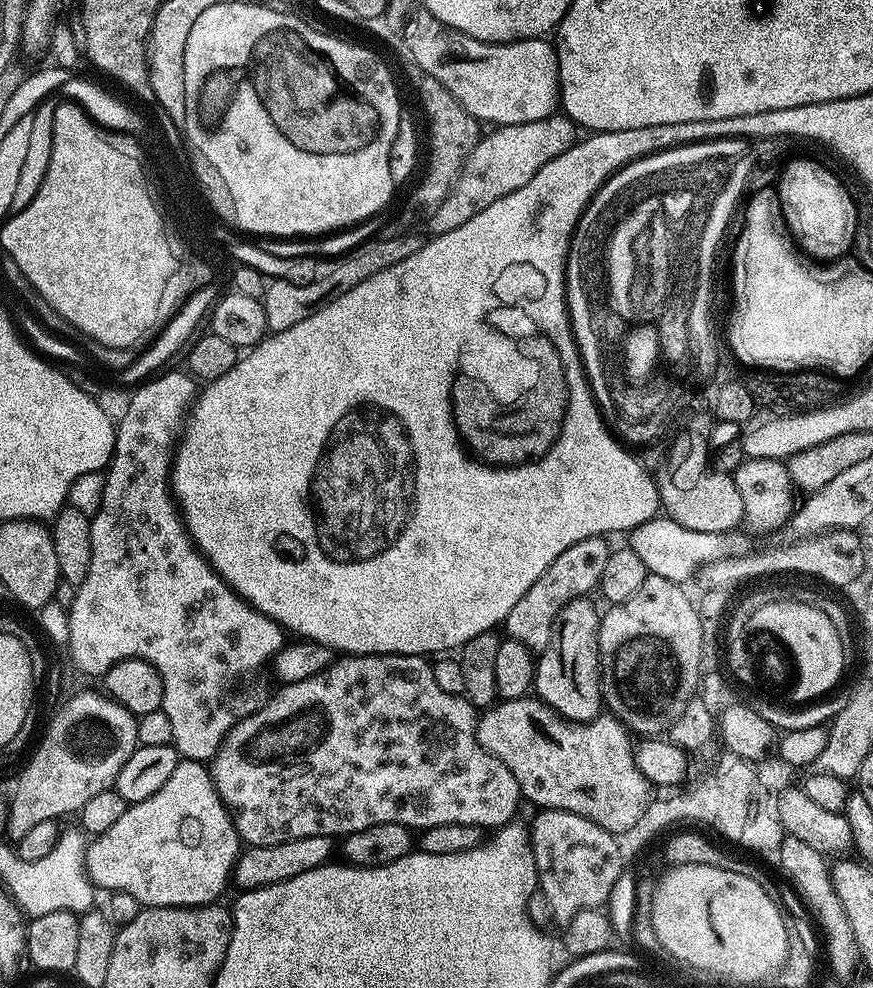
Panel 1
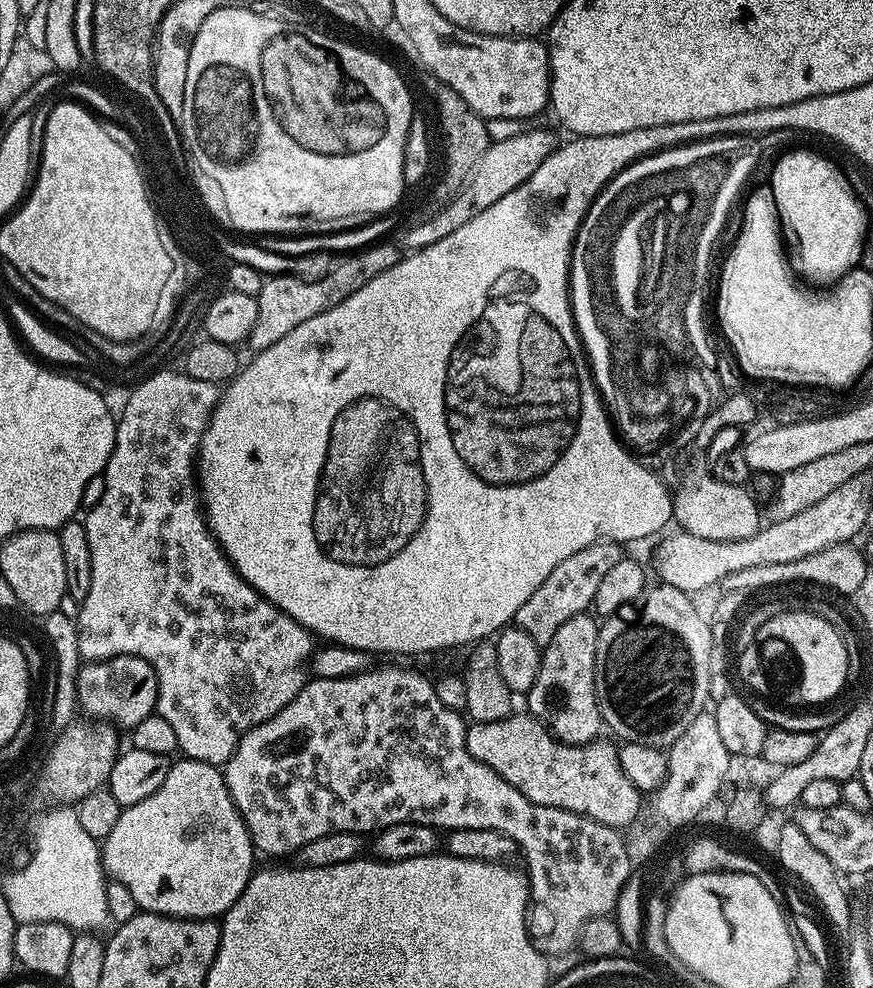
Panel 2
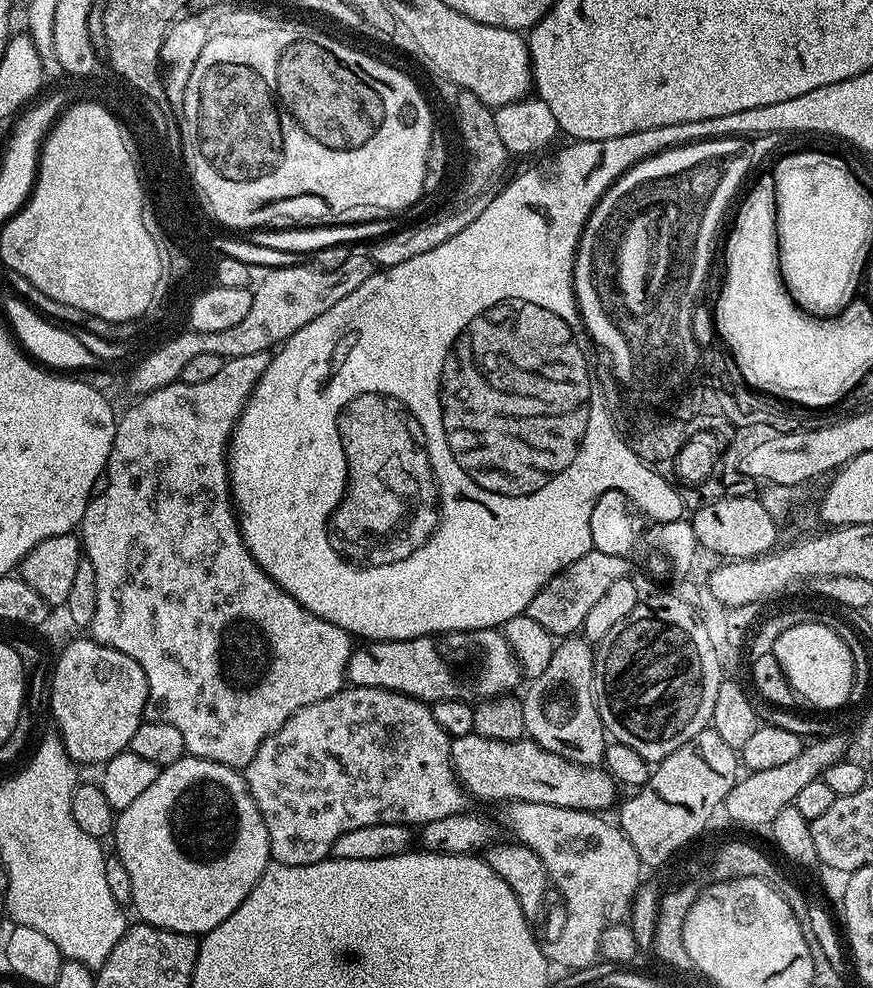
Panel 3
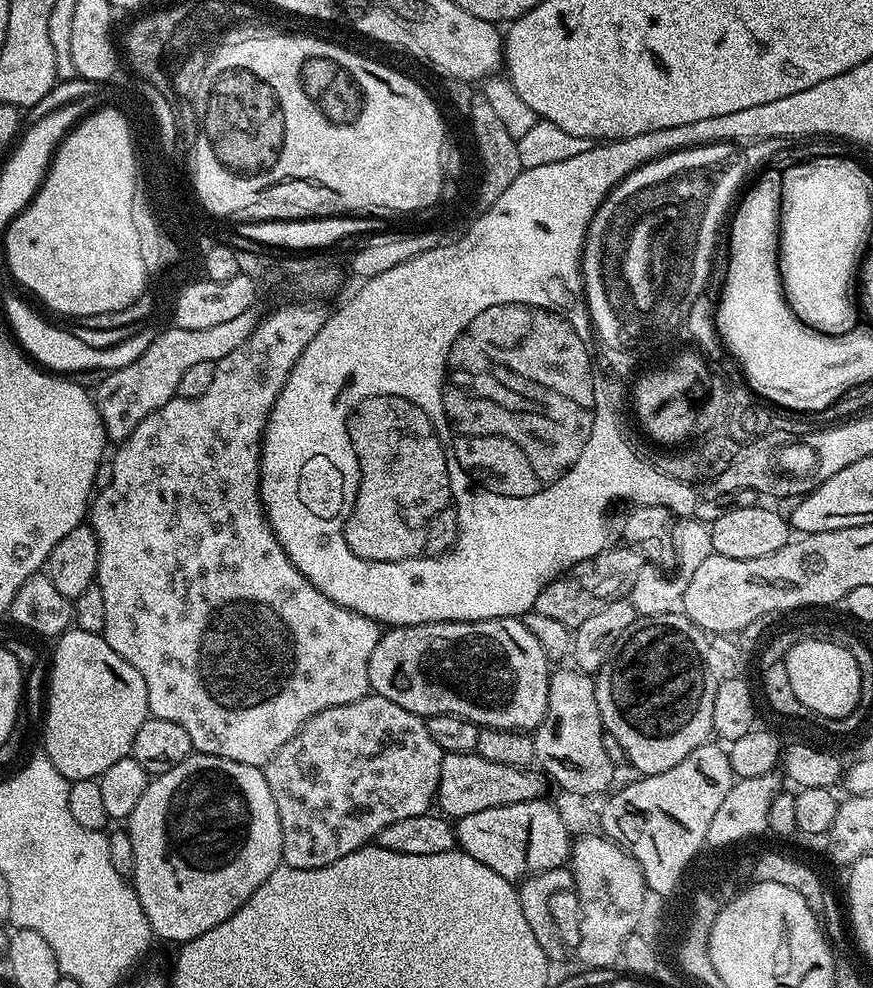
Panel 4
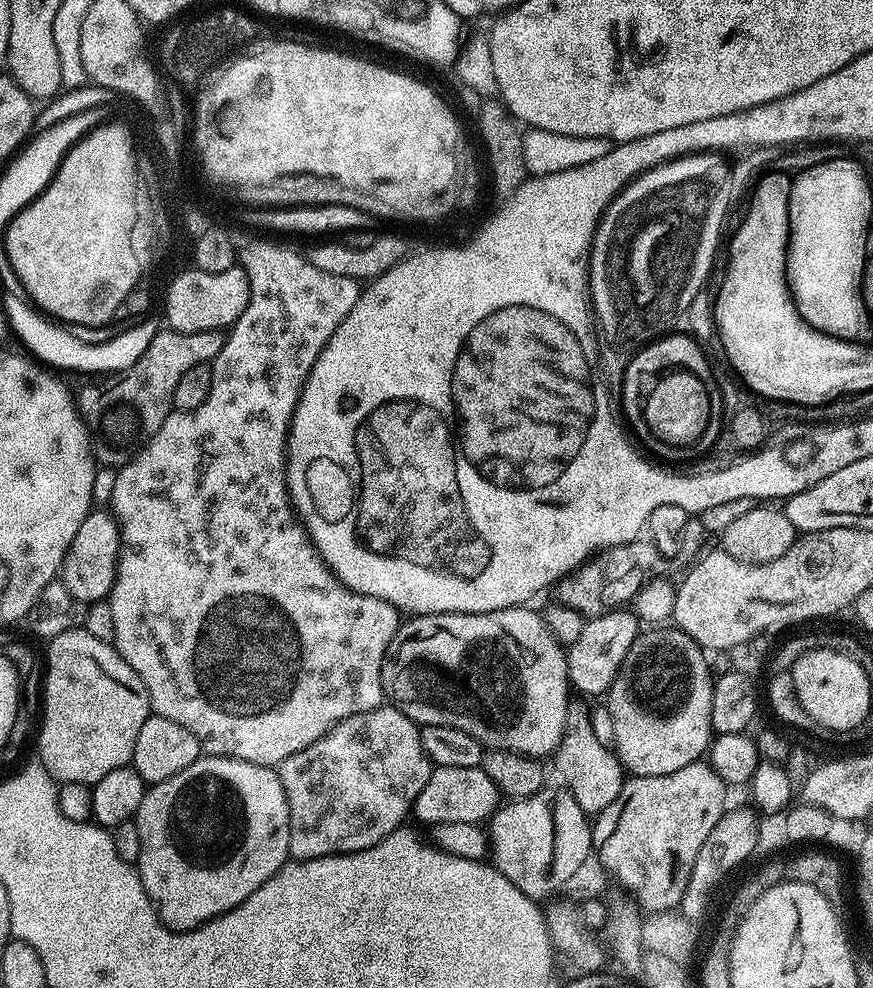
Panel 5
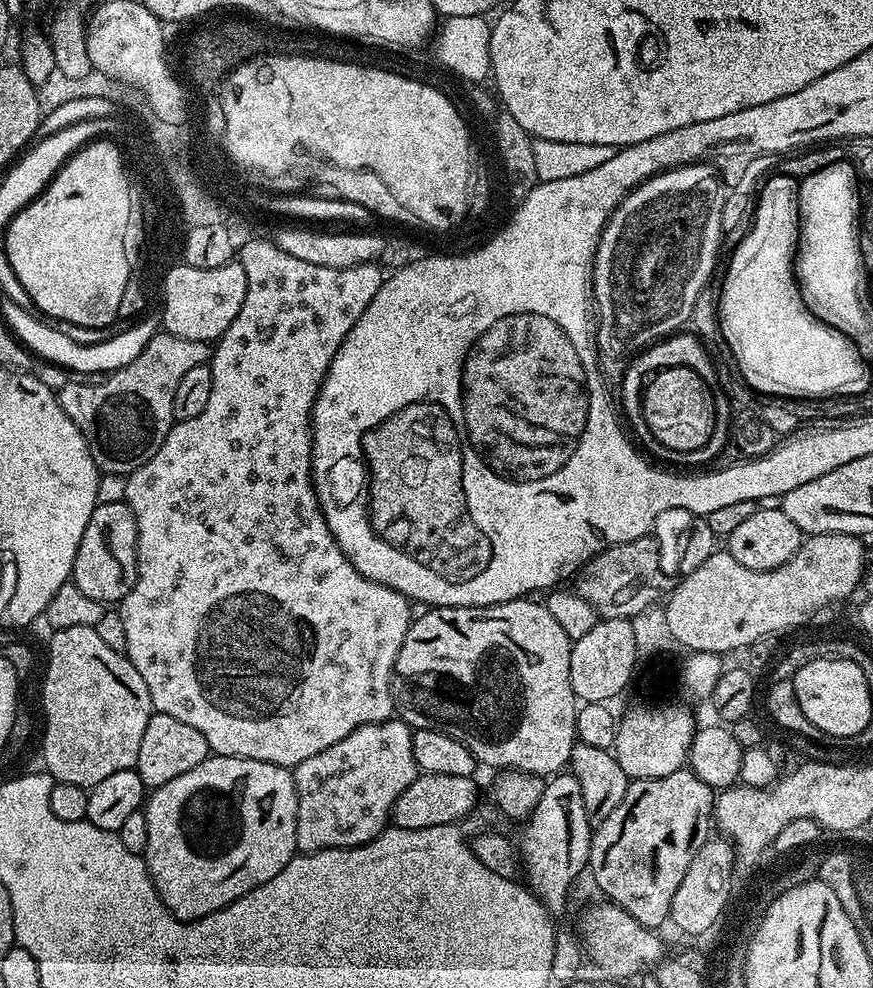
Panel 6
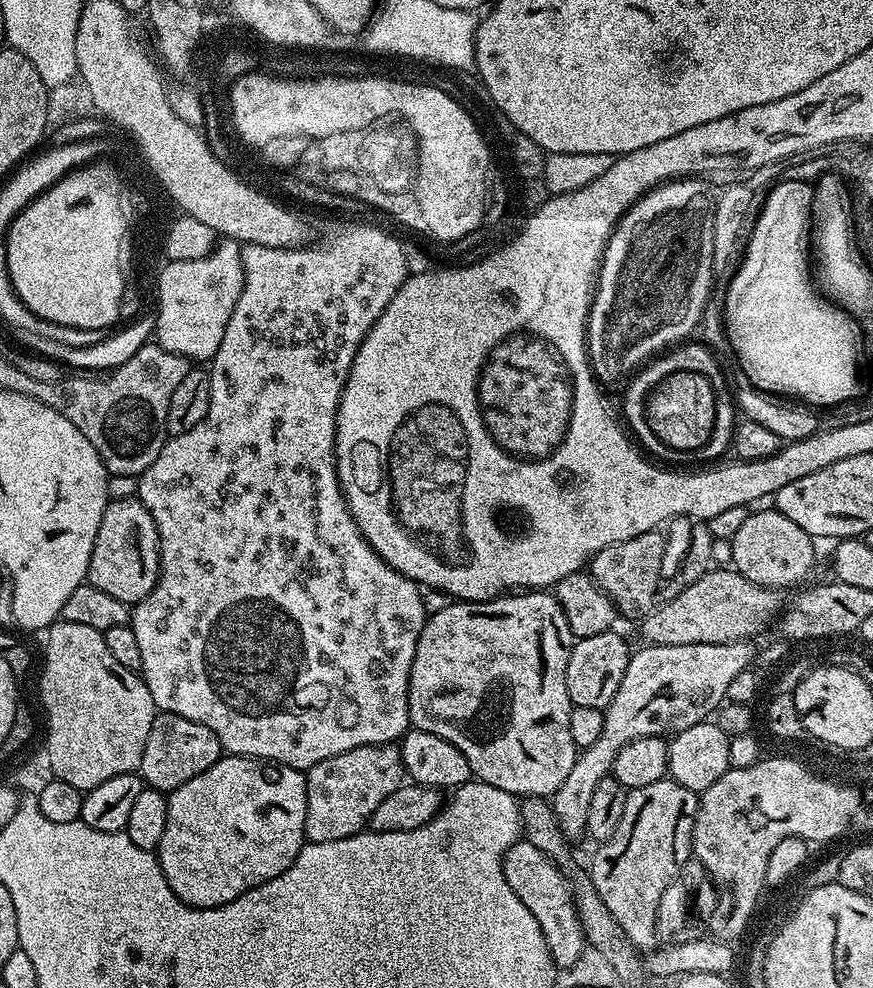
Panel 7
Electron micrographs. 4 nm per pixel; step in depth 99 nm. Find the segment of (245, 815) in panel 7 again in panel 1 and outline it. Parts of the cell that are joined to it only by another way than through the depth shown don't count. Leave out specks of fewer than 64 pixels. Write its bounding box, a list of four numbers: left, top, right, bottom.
[84,759,242,908]

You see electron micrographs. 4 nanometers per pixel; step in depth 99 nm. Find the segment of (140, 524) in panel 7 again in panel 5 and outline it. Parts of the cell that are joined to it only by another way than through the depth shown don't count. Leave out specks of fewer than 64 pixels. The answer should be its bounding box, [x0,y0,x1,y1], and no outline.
[58,510,120,606]

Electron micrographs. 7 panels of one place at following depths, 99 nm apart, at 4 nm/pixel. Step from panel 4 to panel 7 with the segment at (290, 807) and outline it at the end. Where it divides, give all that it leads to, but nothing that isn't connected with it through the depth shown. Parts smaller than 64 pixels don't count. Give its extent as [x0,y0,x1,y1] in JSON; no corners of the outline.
[305,743,405,842]

